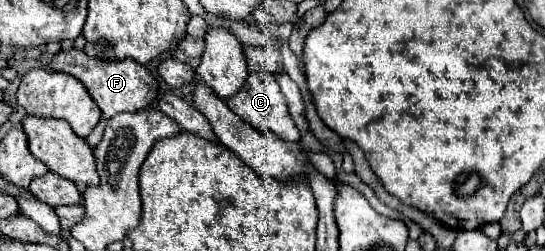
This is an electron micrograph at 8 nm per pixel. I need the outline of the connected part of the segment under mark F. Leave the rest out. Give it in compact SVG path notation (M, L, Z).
M70 49L70 51L56 53L50 63L50 69L66 71L66 73L74 75L76 79L80 79L106 119L112 119L114 115L124 113L124 111L134 113L134 111L150 107L158 99L158 91L160 91L160 85L158 85L156 77L152 75L152 71L132 59L124 59L124 61L116 61L116 63L98 61L98 59L84 55L84 51Z

